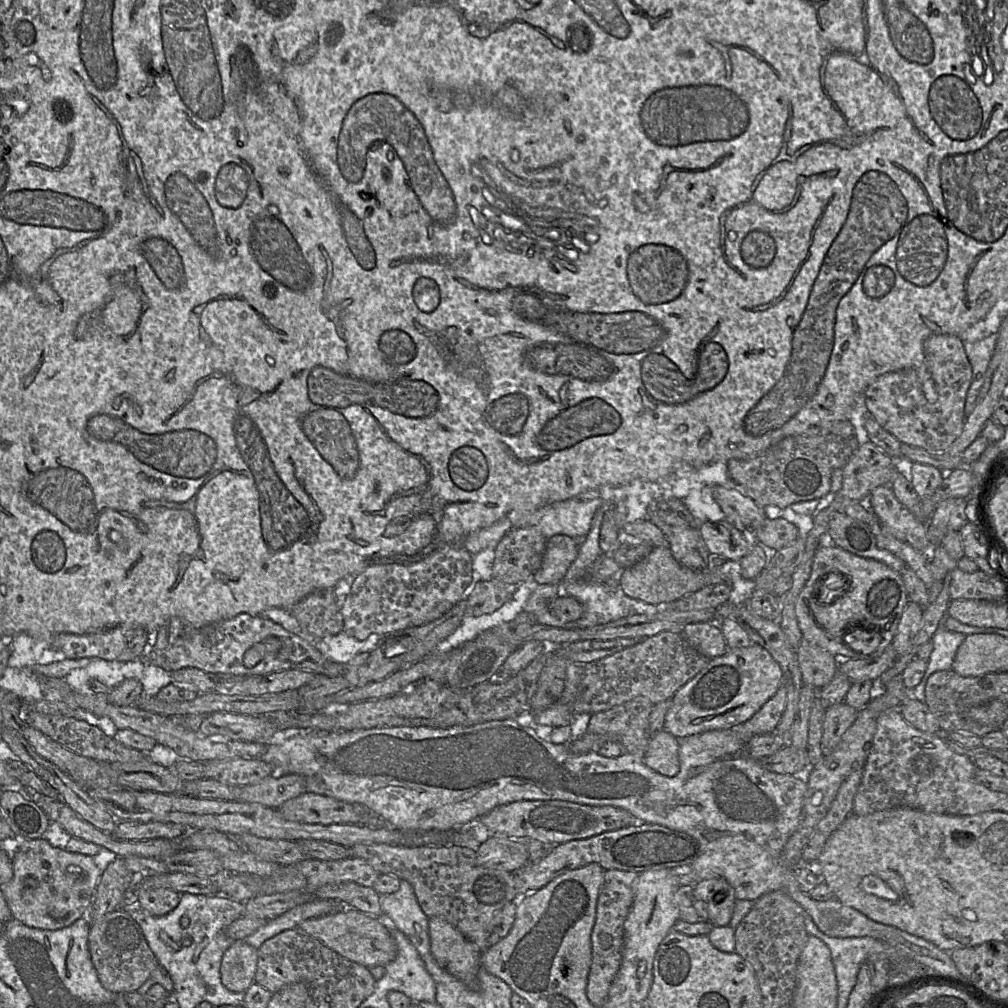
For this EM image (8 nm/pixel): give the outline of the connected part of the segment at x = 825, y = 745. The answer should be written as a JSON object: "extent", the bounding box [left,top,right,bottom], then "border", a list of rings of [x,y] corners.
{"extent":[821,702,859,755],"border":[[[841,702],[826,709],[821,747],[823,755],[830,754],[847,729],[854,723],[859,710]]]}

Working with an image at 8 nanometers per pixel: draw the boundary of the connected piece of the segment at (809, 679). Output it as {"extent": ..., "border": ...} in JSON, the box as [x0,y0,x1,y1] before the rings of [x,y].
{"extent":[797,639,839,690],"border":[[[804,639],[801,640],[797,649],[797,660],[802,674],[803,685],[810,685],[816,690],[828,685],[838,672],[839,659]]]}

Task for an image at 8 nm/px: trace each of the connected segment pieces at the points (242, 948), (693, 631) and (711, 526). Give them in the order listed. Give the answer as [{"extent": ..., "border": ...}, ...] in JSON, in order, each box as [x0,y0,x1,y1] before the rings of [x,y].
[{"extent":[220,940,257,992],"border":[[[235,940],[223,953],[220,976],[221,982],[231,992],[242,992],[254,982],[257,955],[256,948],[244,940]]]},{"extent":[680,623,729,659],"border":[[[710,623],[687,624],[680,634],[689,646],[707,659],[720,657],[729,650],[720,628]]]},{"extent":[699,519,753,562],"border":[[[726,519],[718,522],[703,522],[699,531],[711,554],[724,556],[727,560],[739,562],[746,556],[753,540]]]}]

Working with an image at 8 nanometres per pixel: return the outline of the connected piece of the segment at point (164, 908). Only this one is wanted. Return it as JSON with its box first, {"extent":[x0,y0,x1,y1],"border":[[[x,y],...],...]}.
{"extent":[137,886,180,916],"border":[[[137,886],[138,904],[152,916],[164,916],[180,902],[180,893],[163,887]]]}

